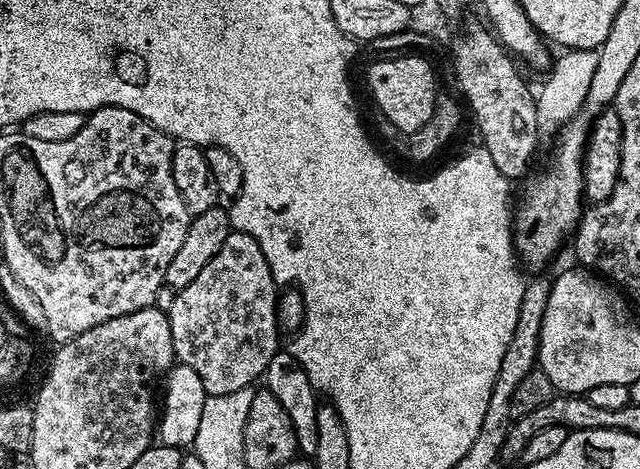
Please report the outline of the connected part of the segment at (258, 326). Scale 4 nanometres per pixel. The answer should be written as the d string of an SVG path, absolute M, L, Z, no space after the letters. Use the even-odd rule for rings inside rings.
M231 230L230 236L224 241L224 245L220 245L220 253L216 253L216 257L212 257L212 261L208 261L208 265L204 265L204 269L200 269L200 274L196 276L192 285L181 288L177 292L178 295L171 301L168 306L168 314L170 316L170 328L172 329L172 345L174 346L175 360L181 366L188 369L196 369L196 373L200 375L200 381L204 381L204 389L207 395L223 395L224 393L236 393L236 389L244 389L259 382L260 376L265 372L268 361L272 361L272 357L280 350L278 343L278 291L274 278L272 277L272 269L268 265L268 261L264 257L264 249L252 237L248 237L248 233L243 231Z

